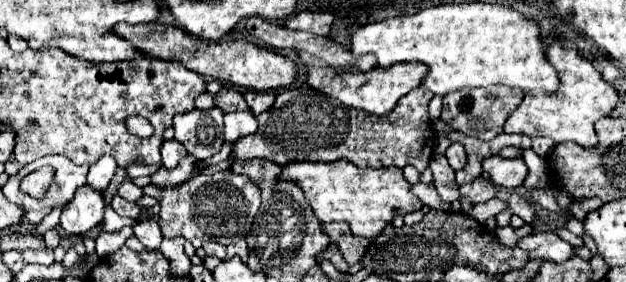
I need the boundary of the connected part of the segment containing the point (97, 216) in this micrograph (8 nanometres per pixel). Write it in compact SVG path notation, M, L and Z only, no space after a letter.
M83 186L75 192L75 198L63 208L61 214L61 228L71 234L85 234L93 226L101 224L105 212L101 192L93 190L91 186Z

